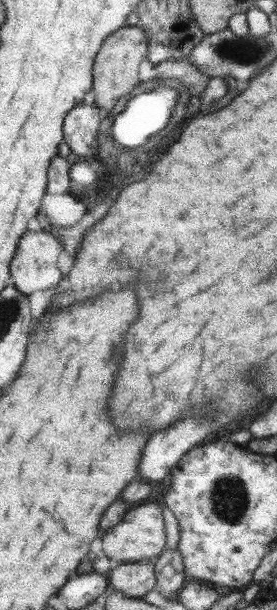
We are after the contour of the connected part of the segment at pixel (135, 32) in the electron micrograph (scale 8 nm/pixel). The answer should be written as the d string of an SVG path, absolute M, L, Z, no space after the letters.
M124 26L119 31L108 35L100 47L94 62L94 82L91 89L94 92L93 104L100 110L109 112L116 100L128 96L138 85L138 64L147 58L148 36L136 26Z

